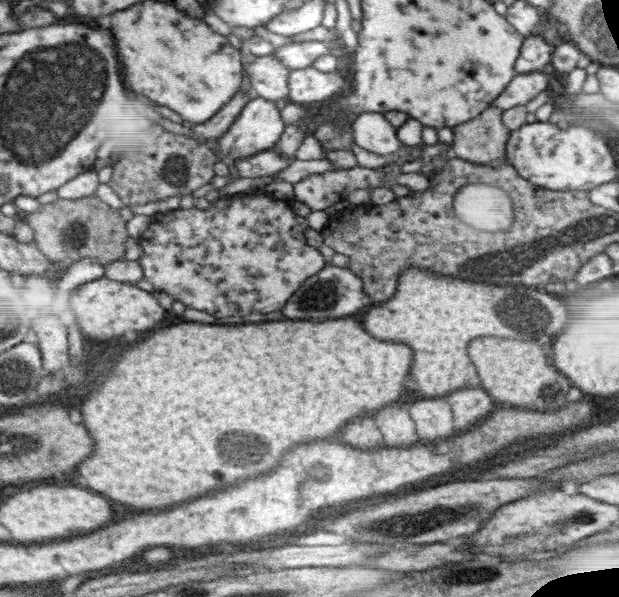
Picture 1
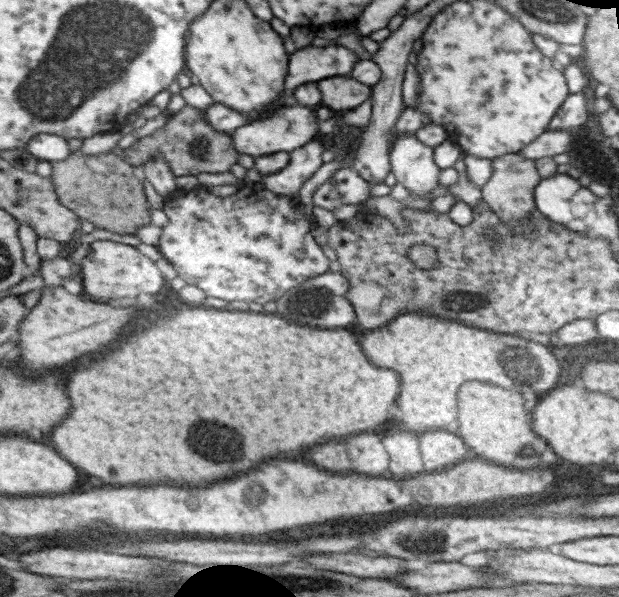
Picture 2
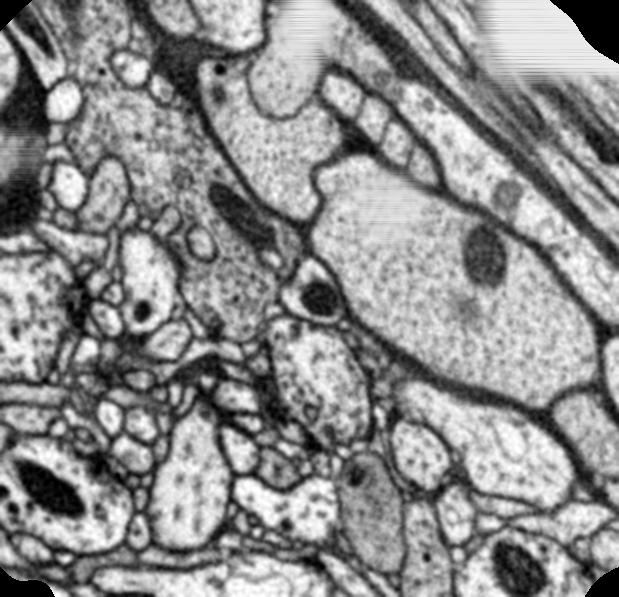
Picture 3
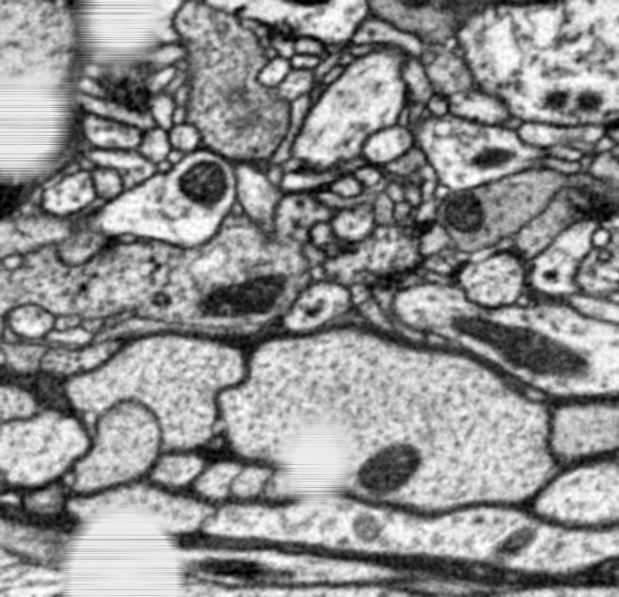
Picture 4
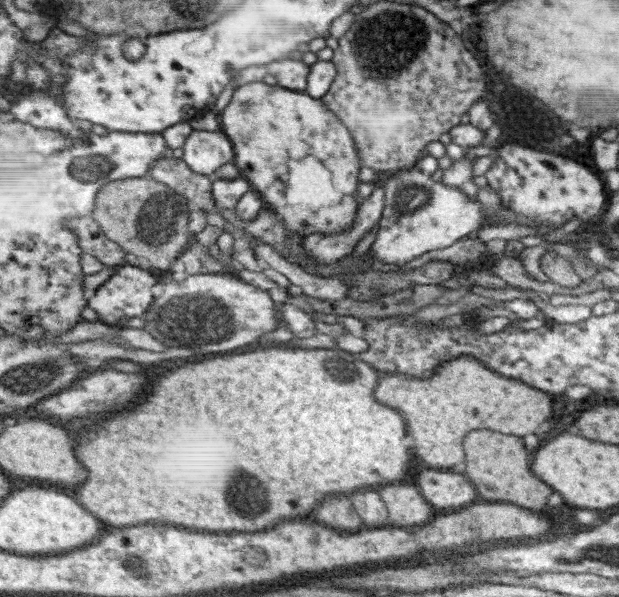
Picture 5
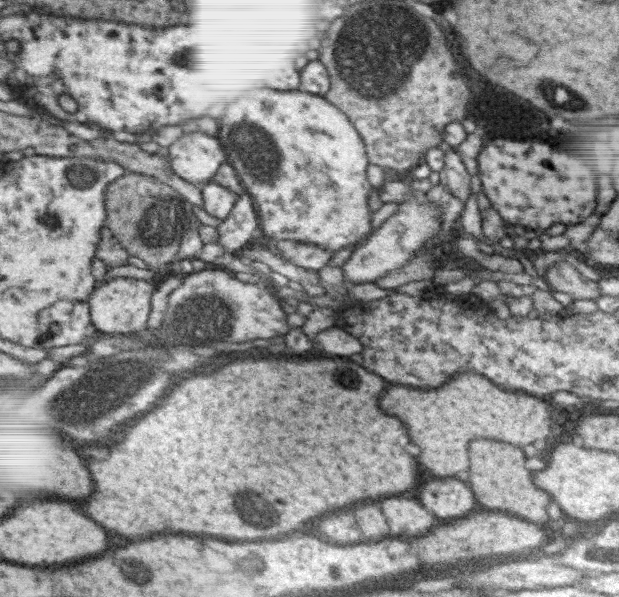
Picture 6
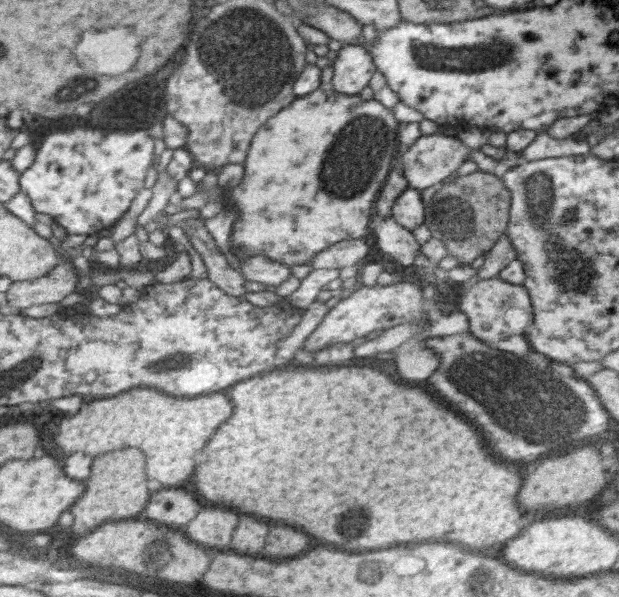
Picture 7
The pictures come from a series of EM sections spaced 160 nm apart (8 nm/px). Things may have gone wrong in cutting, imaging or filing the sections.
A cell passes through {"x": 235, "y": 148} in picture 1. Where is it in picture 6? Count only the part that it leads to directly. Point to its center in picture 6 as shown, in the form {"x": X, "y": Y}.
{"x": 196, "y": 157}

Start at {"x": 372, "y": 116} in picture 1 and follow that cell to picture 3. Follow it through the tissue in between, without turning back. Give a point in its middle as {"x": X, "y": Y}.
{"x": 152, "y": 284}

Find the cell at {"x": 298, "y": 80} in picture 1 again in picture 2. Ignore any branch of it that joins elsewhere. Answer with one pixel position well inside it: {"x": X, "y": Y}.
{"x": 340, "y": 94}

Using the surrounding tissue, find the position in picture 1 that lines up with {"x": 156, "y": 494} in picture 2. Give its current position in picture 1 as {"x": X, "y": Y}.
{"x": 199, "y": 521}

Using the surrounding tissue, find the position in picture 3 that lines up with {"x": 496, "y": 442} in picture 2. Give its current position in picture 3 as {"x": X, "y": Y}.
{"x": 290, "y": 64}

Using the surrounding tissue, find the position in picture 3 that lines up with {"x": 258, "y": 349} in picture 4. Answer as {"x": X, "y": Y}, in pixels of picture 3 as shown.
{"x": 313, "y": 227}

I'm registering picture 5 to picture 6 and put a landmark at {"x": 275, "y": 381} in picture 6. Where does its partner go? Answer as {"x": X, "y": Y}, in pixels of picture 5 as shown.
{"x": 275, "y": 381}

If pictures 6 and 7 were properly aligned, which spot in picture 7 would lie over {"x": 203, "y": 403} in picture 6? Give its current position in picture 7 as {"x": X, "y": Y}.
{"x": 415, "y": 403}

